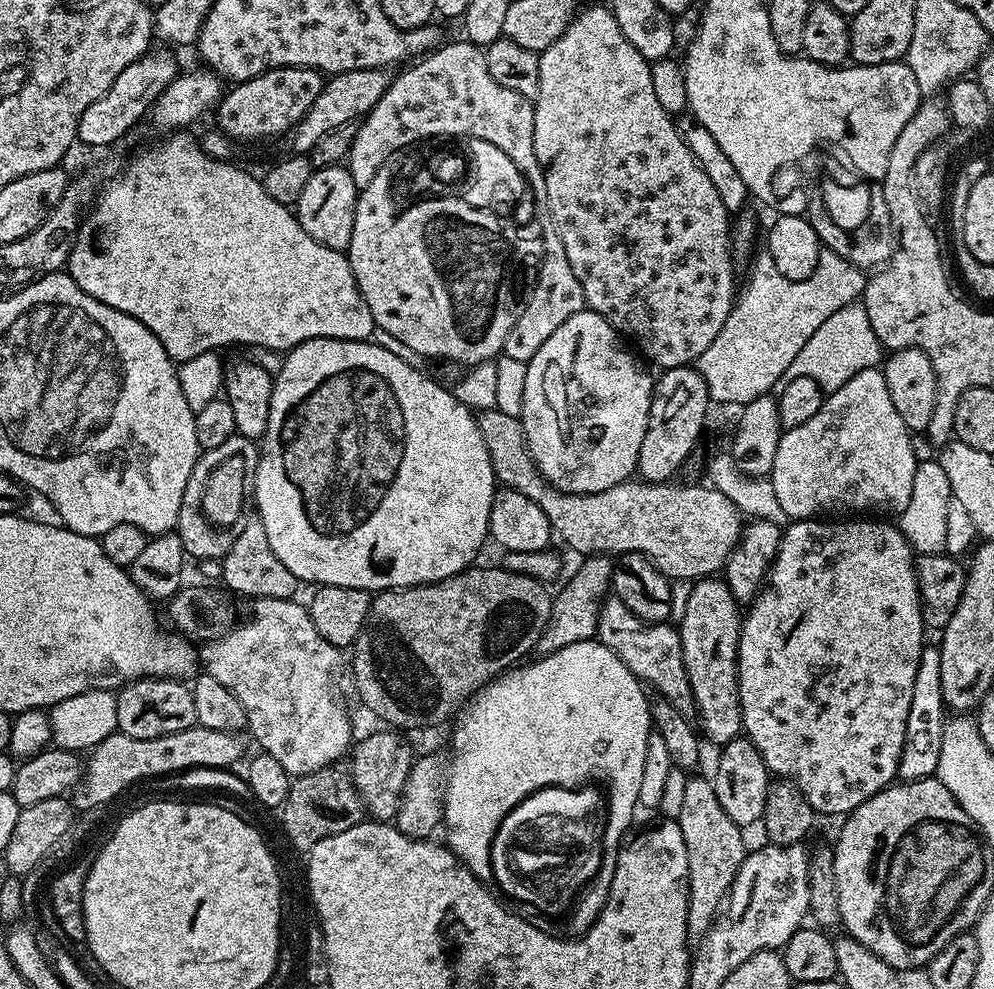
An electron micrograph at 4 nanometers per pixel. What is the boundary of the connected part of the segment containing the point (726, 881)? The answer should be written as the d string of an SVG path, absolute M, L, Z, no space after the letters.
M692 774L688 776L686 790L684 791L682 801L682 814L678 818L678 823L682 830L682 842L686 842L686 854L688 855L688 913L686 914L686 930L688 931L688 939L692 942L699 942L710 930L710 926L715 922L717 916L719 916L720 909L723 908L725 900L728 899L730 886L734 882L734 878L738 874L738 870L742 866L742 862L746 855L742 844L742 834L740 833L741 825L734 823L730 818L730 814L726 814L726 810L722 810L722 802L718 802L718 794L714 794L714 786L712 785L711 779L709 779L707 775L696 775L700 774Z

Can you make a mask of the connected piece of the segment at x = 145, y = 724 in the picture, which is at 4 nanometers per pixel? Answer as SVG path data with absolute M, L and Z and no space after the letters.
M147 676L132 680L116 692L118 729L130 738L162 738L178 730L197 727L191 687L183 679L170 676Z

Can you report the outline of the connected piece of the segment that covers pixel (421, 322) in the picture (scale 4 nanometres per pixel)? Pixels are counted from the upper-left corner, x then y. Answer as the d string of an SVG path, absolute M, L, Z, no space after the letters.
M374 174L372 181L362 189L359 189L356 198L356 209L354 210L354 234L350 234L350 246L346 249L346 255L352 273L356 276L356 285L366 302L370 306L370 314L374 318L376 328L381 332L388 332L403 344L410 346L413 350L418 350L419 354L433 360L453 360L456 364L466 364L473 366L480 364L483 360L495 361L504 351L506 334L510 334L510 326L516 324L518 315L518 300L516 304L516 276L533 275L537 267L538 260L534 255L528 253L528 244L520 237L520 232L516 229L516 224L512 221L514 213L508 206L482 206L482 204L472 204L464 200L451 200L446 195L433 195L433 200L420 200L417 204L412 204L409 208L404 208L396 216L396 208L392 205L394 189L388 185L388 180L384 176Z

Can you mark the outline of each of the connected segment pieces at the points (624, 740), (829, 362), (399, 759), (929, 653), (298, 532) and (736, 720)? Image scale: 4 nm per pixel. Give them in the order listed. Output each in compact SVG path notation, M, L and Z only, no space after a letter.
M593 638L591 640L576 641L573 645L566 646L557 652L541 655L539 658L536 658L533 664L528 663L524 662L507 672L501 672L495 679L481 686L478 691L472 693L466 707L455 717L454 725L456 724L456 729L452 732L452 761L450 759L447 761L446 783L443 785L442 824L444 828L448 827L447 847L452 849L452 853L479 880L483 880L484 885L490 890L492 897L515 916L520 916L520 898L508 894L500 886L500 882L496 878L496 870L494 870L494 846L496 846L496 840L498 840L504 824L514 814L514 810L518 810L532 796L538 798L540 794L546 794L548 788L554 790L556 786L564 786L566 776L570 774L570 770L580 760L584 760L584 756L646 756L647 743L650 739L650 734L654 731L652 727L650 700L649 697L644 697L644 692L646 693L645 685L636 679L636 675L615 654L610 650L606 650L606 646L602 646L599 640Z
M861 301L848 303L822 322L810 341L802 346L798 356L791 362L779 385L783 387L794 378L810 377L825 392L840 389L859 371L877 367L883 356L884 347L878 342L877 335L870 326L864 304Z
M396 730L384 731L388 732L372 732L360 741L357 739L350 748L352 784L362 798L367 815L376 822L395 821L396 811L403 796L403 787L406 786L407 776L414 761L412 748L404 737L407 735Z
M925 643L920 661L918 674L914 674L914 691L910 697L910 714L906 717L906 742L902 742L902 758L898 762L897 777L901 781L924 780L927 776L935 776L936 770L942 763L944 748L946 752L946 705L942 690L942 658L939 647L935 643Z
M314 338L307 340L291 349L283 357L284 365L280 368L280 373L275 373L272 382L272 397L270 398L270 422L266 422L266 434L264 439L258 444L258 459L254 469L254 488L256 484L256 512L255 515L262 522L262 526L266 526L266 538L270 542L270 546L274 549L274 554L278 554L278 562L282 562L282 566L286 566L286 570L290 570L290 574L294 574L297 581L304 582L309 580L312 586L346 586L347 588L363 588L365 590L387 590L390 588L413 588L416 584L432 584L436 580L445 580L454 574L463 572L465 568L473 563L472 560L480 552L484 540L489 539L488 535L488 519L490 518L491 506L495 500L498 491L498 481L494 474L494 466L490 454L486 450L486 442L480 433L480 426L477 417L471 408L468 408L458 400L455 393L448 388L444 389L436 380L428 377L427 371L419 372L413 367L402 362L395 354L390 354L382 346L369 342L368 340L335 340L334 338Z
M686 602L686 610L678 618L678 631L682 642L682 662L686 666L686 678L690 678L690 690L694 694L698 728L705 737L708 735L716 743L716 746L728 744L731 740L737 739L742 732L738 670L736 669L741 623L742 608L738 603L690 604Z

